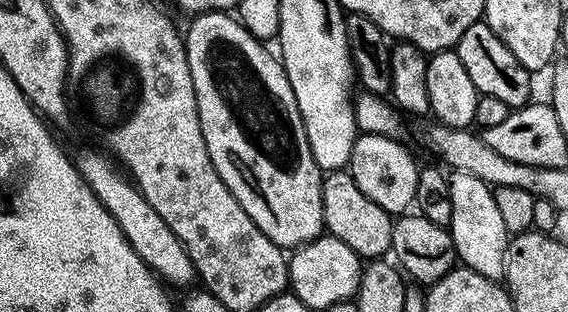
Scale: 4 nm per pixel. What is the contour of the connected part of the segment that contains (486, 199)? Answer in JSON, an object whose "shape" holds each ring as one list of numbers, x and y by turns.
{"shape":[[453,172,449,174,451,188,451,220,448,226,457,249,460,265,494,280,504,279,505,257,510,234,503,224,499,207,495,204,493,187,478,176]]}

